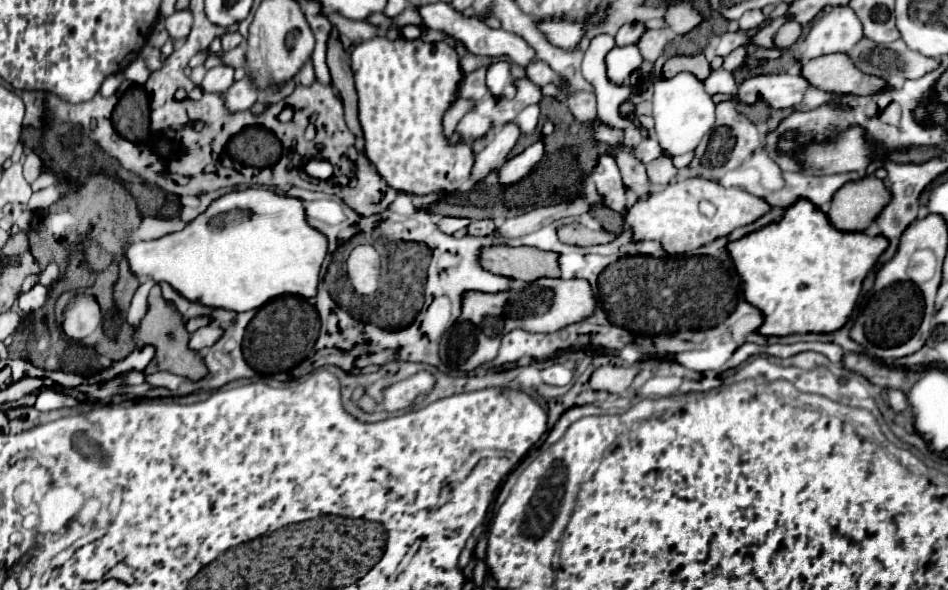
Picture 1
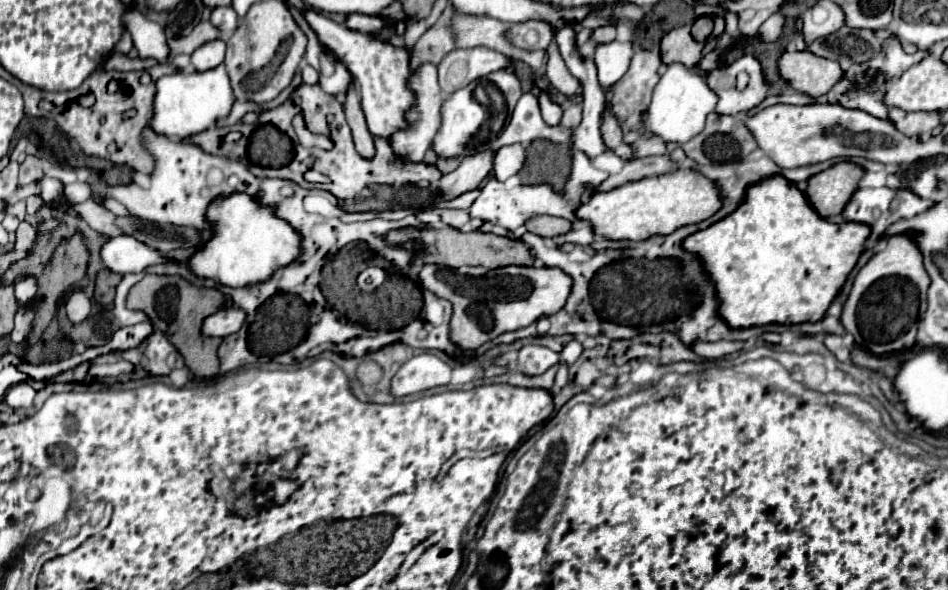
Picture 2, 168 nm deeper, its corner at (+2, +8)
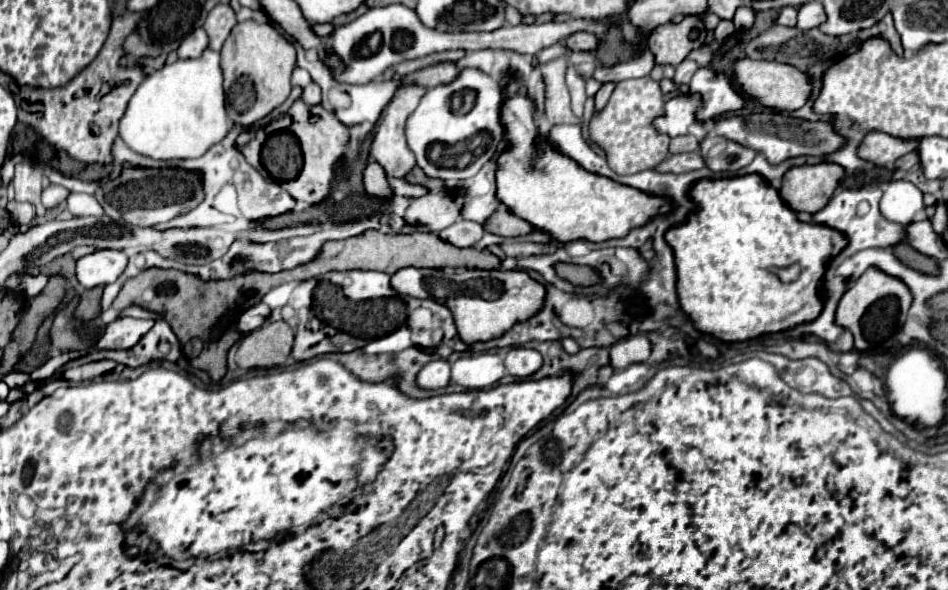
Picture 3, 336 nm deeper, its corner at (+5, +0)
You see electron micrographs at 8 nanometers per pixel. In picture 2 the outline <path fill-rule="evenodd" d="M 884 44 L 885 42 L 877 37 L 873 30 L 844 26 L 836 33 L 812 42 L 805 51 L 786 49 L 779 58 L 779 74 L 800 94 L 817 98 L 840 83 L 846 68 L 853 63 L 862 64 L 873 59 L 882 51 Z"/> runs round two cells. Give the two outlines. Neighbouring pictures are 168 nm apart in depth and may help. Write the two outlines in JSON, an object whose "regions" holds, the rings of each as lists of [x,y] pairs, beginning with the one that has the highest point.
{"regions":[[[[844,26],[836,33],[812,42],[807,50],[818,57],[838,61],[846,69],[853,63],[862,64],[873,59],[882,51],[884,44],[873,30]]],[[[786,49],[778,63],[784,80],[800,94],[815,98],[833,89],[845,73],[838,61],[818,57],[808,50]]]]}

